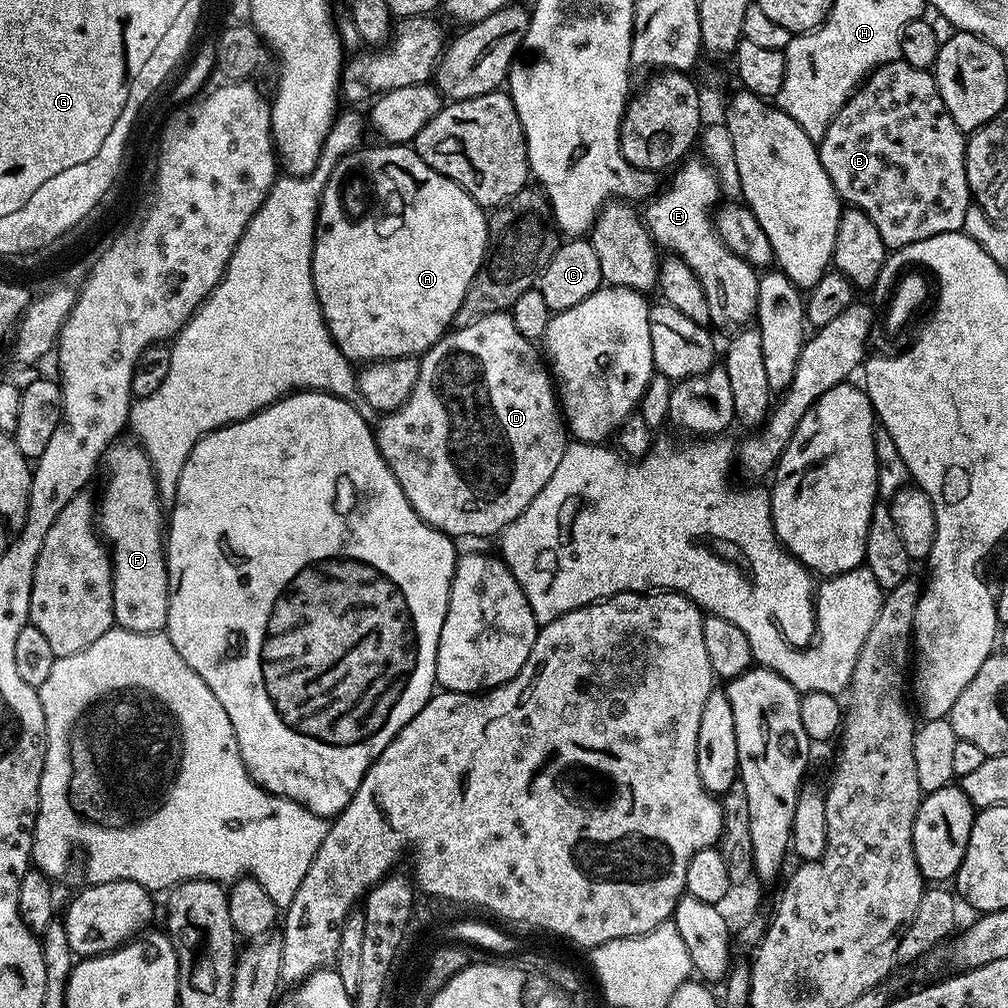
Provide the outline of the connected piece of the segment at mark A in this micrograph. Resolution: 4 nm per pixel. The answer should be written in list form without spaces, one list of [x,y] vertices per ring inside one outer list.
[[[389,143],[387,146],[376,146],[376,156],[364,156],[364,164],[368,164],[368,172],[372,172],[372,180],[376,180],[376,196],[380,196],[380,204],[376,209],[359,218],[353,218],[349,213],[340,210],[340,200],[336,200],[336,174],[330,174],[330,178],[324,187],[324,193],[320,199],[320,208],[316,211],[316,241],[314,242],[314,254],[312,255],[312,277],[314,278],[314,290],[320,303],[320,309],[324,315],[324,324],[330,330],[333,342],[342,350],[347,360],[353,362],[371,362],[373,360],[389,360],[390,358],[402,358],[403,356],[419,357],[427,352],[434,342],[444,337],[444,333],[453,327],[458,310],[466,298],[466,290],[478,274],[480,263],[484,261],[484,251],[488,248],[488,216],[485,209],[480,207],[462,186],[458,186],[450,178],[438,174],[417,154],[412,146]]]

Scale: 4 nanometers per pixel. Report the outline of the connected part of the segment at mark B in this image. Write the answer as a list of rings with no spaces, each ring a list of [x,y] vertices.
[[[892,60],[881,68],[876,68],[866,77],[863,84],[852,93],[850,99],[834,114],[834,118],[828,123],[826,134],[818,141],[820,149],[820,161],[830,174],[830,182],[836,193],[840,195],[845,205],[860,208],[878,226],[878,234],[882,234],[882,242],[885,249],[895,250],[905,248],[914,242],[922,242],[922,238],[934,238],[938,234],[947,232],[958,232],[963,229],[966,210],[970,207],[970,193],[968,191],[968,179],[966,178],[966,158],[964,157],[964,146],[966,143],[965,133],[960,131],[954,118],[950,118],[950,110],[946,110],[946,102],[942,102],[942,94],[938,94],[935,75],[923,68],[910,66],[905,60]]]

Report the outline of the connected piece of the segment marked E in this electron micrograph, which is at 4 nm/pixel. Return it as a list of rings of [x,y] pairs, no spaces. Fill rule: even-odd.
[[[685,159],[671,173],[672,181],[665,192],[663,189],[643,205],[642,219],[657,245],[681,256],[700,279],[706,302],[710,302],[712,324],[736,330],[756,315],[760,276],[755,267],[732,252],[720,237],[713,216],[722,200],[720,180],[707,160],[692,159]]]

